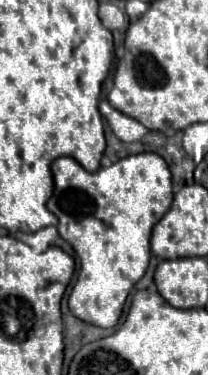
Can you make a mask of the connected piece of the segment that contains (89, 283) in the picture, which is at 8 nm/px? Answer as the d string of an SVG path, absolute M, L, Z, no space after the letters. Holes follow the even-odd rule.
M138 153L96 173L88 173L72 157L56 159L50 169L54 175L54 193L48 201L48 209L58 217L60 237L74 247L82 263L68 307L74 317L110 329L118 323L130 289L146 273L152 227L172 205L172 177L168 165L156 153ZM104 203L116 203L116 211L104 215L104 211L100 211Z

